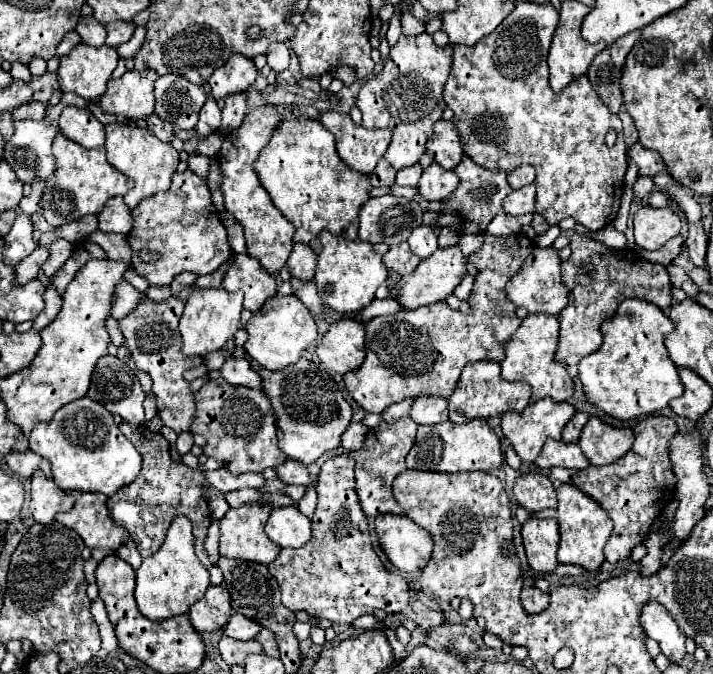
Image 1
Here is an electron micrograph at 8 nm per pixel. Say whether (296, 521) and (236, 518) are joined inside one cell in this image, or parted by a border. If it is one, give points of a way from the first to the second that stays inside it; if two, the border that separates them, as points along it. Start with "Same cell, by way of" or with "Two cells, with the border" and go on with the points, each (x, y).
Two cells, with the border (272, 508), (271, 516), (268, 518), (264, 530), (267, 537), (282, 548)

